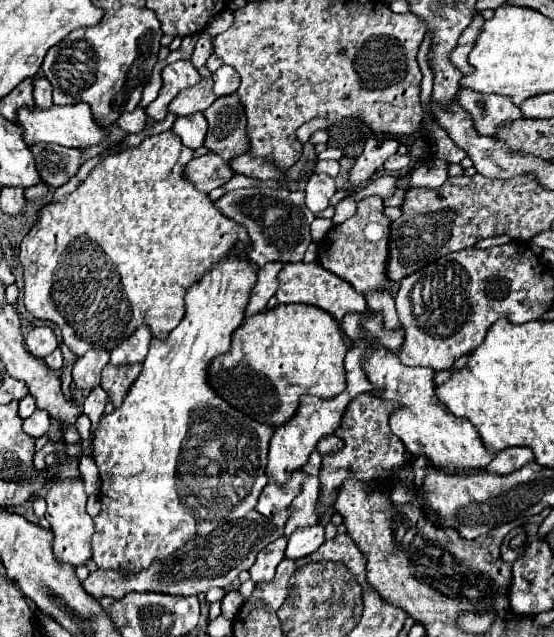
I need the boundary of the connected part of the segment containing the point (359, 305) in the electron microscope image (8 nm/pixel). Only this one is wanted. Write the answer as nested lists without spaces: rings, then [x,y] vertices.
[[[319,262],[287,264],[287,266],[279,272],[277,300],[279,300],[279,304],[303,302],[303,304],[317,306],[317,308],[325,310],[327,314],[331,314],[337,322],[341,322],[345,314],[351,314],[351,312],[365,312],[365,308],[367,308],[365,296],[361,296],[359,292],[355,292],[355,288],[353,288],[349,282],[345,282],[345,280],[341,280],[339,276],[335,276],[333,272],[325,270]]]

